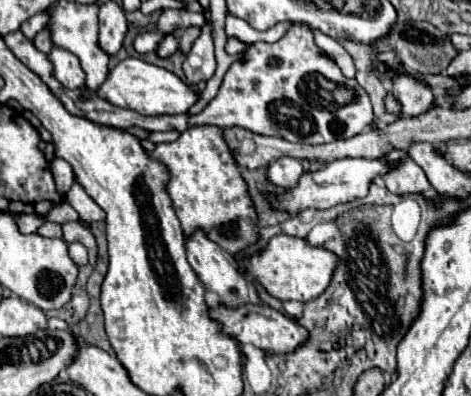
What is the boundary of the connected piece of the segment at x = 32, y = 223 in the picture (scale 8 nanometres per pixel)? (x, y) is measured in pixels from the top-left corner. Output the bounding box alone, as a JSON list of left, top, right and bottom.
[17,214,45,234]

